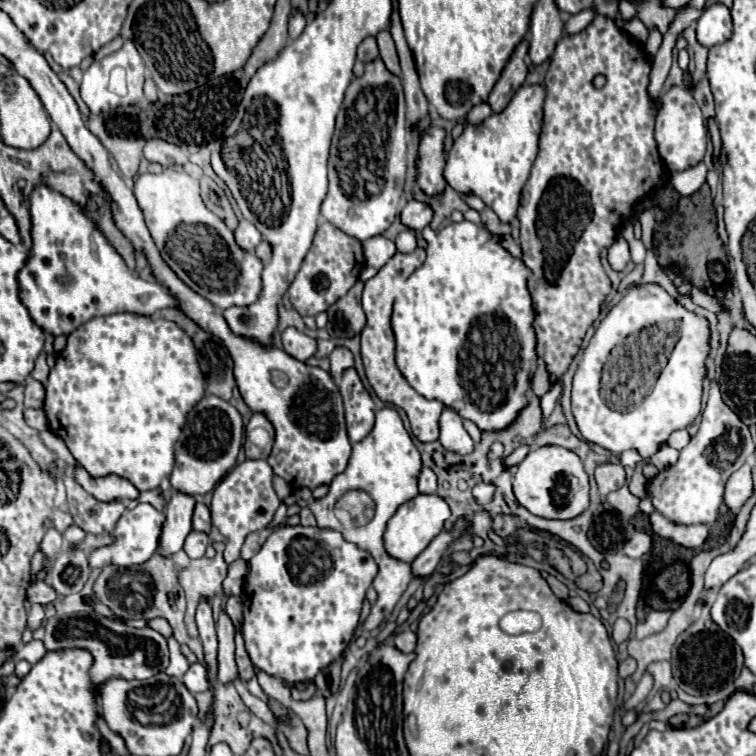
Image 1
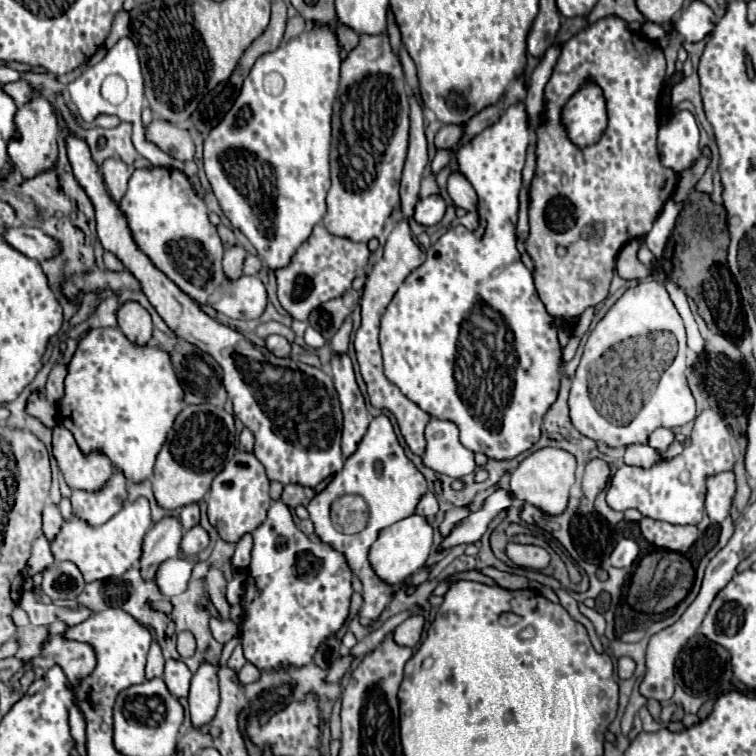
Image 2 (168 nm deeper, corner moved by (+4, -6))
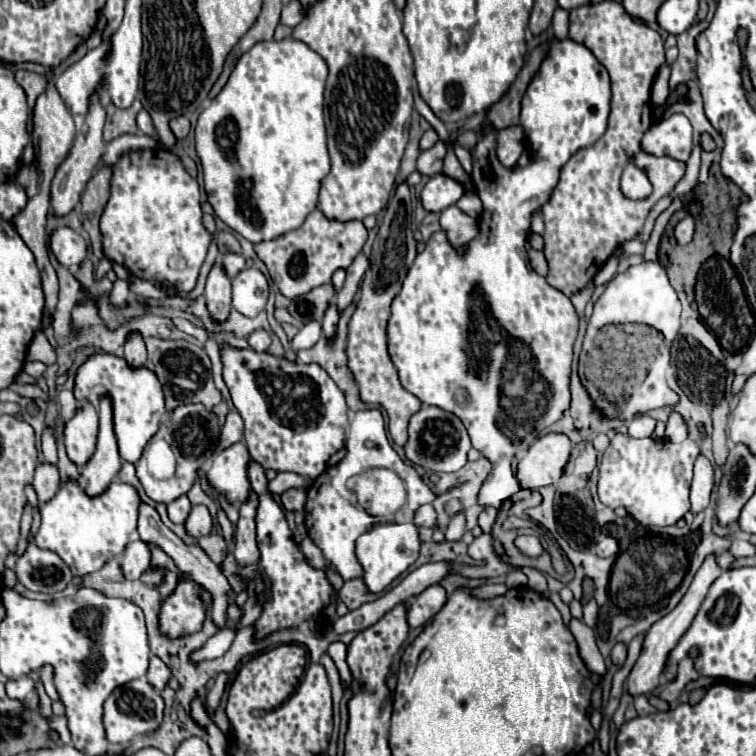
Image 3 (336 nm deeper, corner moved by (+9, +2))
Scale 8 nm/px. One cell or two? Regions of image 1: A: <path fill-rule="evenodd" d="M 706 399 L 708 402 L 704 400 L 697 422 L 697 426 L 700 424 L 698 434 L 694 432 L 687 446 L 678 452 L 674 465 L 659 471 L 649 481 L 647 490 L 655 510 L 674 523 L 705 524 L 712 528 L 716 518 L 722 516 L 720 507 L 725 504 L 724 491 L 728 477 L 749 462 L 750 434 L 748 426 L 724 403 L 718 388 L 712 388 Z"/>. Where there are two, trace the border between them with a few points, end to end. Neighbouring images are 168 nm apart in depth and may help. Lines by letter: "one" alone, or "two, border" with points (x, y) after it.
A: one

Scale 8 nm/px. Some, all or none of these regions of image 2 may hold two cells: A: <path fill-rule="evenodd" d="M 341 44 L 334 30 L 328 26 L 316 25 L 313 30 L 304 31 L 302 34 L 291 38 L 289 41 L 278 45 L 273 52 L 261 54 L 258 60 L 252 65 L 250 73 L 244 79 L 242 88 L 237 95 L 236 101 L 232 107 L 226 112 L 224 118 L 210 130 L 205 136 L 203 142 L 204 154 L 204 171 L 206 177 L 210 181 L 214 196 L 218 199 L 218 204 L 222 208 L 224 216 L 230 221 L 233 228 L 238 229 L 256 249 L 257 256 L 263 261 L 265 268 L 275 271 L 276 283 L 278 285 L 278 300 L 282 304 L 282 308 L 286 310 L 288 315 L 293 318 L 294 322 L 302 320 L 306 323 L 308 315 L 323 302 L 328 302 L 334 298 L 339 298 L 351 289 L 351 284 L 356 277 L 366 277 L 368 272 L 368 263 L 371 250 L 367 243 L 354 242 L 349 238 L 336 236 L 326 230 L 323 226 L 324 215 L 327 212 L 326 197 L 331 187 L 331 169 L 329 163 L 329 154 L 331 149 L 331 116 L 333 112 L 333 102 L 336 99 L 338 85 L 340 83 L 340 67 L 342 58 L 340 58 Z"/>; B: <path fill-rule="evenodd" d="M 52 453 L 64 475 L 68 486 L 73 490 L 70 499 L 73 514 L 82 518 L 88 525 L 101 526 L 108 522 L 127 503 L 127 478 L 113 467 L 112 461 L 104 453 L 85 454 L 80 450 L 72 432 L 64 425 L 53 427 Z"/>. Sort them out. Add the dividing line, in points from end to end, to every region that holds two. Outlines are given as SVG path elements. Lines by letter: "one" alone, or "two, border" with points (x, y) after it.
A: two, border (321, 222), (311, 230), (309, 235), (292, 254), (288, 263), (275, 271)
B: two, border (114, 467), (111, 475), (98, 489), (88, 491), (76, 488), (73, 491)

